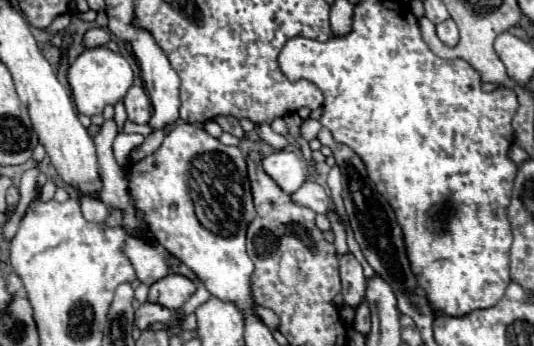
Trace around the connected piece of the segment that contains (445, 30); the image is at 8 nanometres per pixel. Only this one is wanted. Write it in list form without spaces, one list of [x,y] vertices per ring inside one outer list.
[[[452,19],[436,25],[436,33],[438,33],[438,39],[440,39],[444,45],[448,45],[448,47],[458,45],[458,39],[460,39],[460,37],[458,37],[458,27],[456,27],[456,23],[454,23]]]

